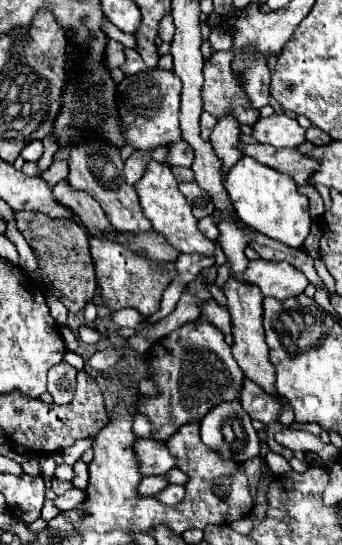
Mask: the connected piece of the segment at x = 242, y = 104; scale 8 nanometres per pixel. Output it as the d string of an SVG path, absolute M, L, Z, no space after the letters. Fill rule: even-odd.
M233 50L229 52L213 52L211 58L205 62L203 74L205 74L205 84L203 84L203 108L217 116L223 116L227 110L233 110L235 118L241 124L253 126L259 118L259 110L253 110L247 104L247 98L239 92L241 88L237 86L235 78L231 76L231 60L233 60Z

